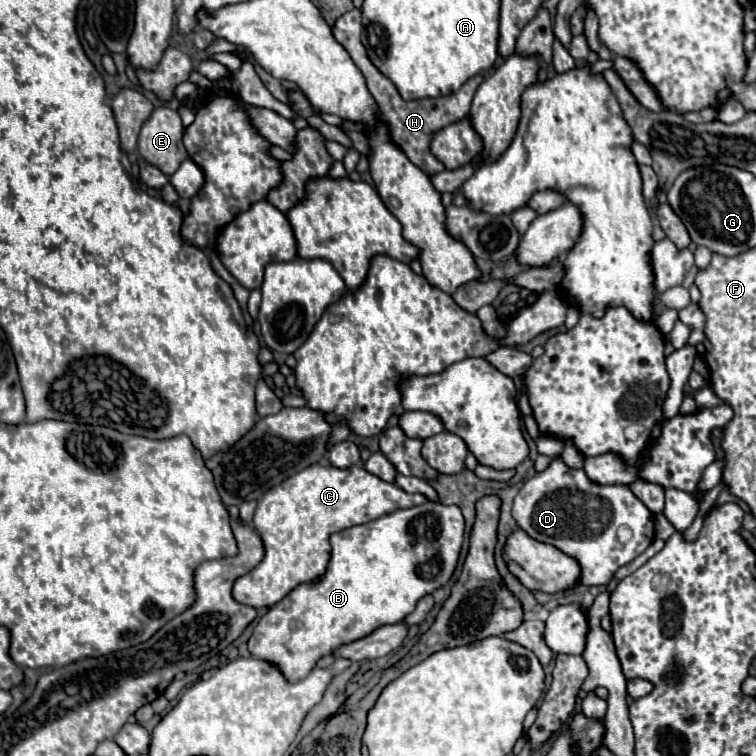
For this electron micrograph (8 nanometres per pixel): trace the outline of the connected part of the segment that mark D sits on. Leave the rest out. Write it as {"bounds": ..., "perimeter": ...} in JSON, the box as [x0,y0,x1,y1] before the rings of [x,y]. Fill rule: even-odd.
{"bounds":[512,457,654,585],"perimeter":[[[554,457],[548,469],[524,483],[514,497],[512,517],[532,539],[550,543],[578,559],[582,565],[582,585],[606,585],[616,569],[638,557],[654,537],[650,509],[628,487],[598,485],[586,477],[584,469],[568,467],[562,457]],[[620,525],[632,529],[632,539],[624,545],[616,537]]]}

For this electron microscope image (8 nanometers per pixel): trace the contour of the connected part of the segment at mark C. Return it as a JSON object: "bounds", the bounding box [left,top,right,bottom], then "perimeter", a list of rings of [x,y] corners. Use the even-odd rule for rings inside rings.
{"bounds":[232,465,426,609],"perimeter":[[[310,465],[310,469],[302,469],[302,473],[288,477],[286,481],[282,481],[282,485],[276,485],[274,489],[270,489],[270,493],[266,493],[266,497],[260,499],[252,523],[264,541],[266,555],[258,567],[254,567],[250,573],[246,573],[234,583],[234,591],[232,591],[234,599],[242,605],[250,605],[256,609],[276,605],[298,585],[318,581],[324,575],[326,565],[330,561],[330,535],[332,533],[374,521],[396,509],[422,505],[424,501],[426,497],[422,497],[422,493],[410,495],[398,489],[394,483],[386,483],[380,477],[374,477],[364,467],[336,469],[336,467],[324,467],[324,465]]]}

